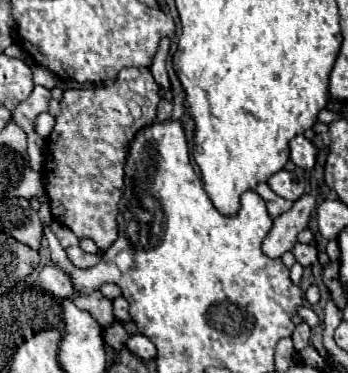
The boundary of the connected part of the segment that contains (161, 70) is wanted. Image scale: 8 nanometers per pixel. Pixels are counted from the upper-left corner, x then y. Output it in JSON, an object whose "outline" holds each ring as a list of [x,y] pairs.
{"outline":[[[163,38],[161,44],[159,44],[159,50],[157,50],[157,54],[155,54],[153,66],[151,66],[151,74],[153,74],[155,82],[157,82],[161,88],[169,88],[169,86],[171,86],[169,74],[167,74],[167,56],[169,56],[169,48],[171,48],[171,40],[169,40],[169,38]]]}

